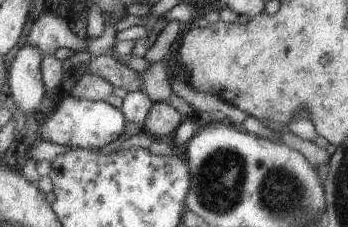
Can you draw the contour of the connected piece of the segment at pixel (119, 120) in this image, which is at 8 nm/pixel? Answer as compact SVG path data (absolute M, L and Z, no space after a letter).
M69 95L52 112L38 117L38 131L44 141L68 148L100 149L117 140L127 130L127 118L120 108L104 101L85 100Z

